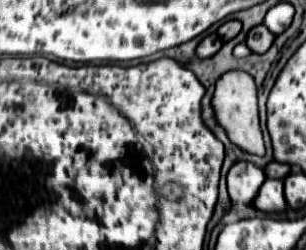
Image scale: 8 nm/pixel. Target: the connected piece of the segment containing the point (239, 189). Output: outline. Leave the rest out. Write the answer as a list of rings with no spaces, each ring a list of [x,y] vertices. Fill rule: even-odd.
[[[238,161],[228,171],[228,193],[234,203],[252,203],[264,183],[264,169],[252,161]]]

